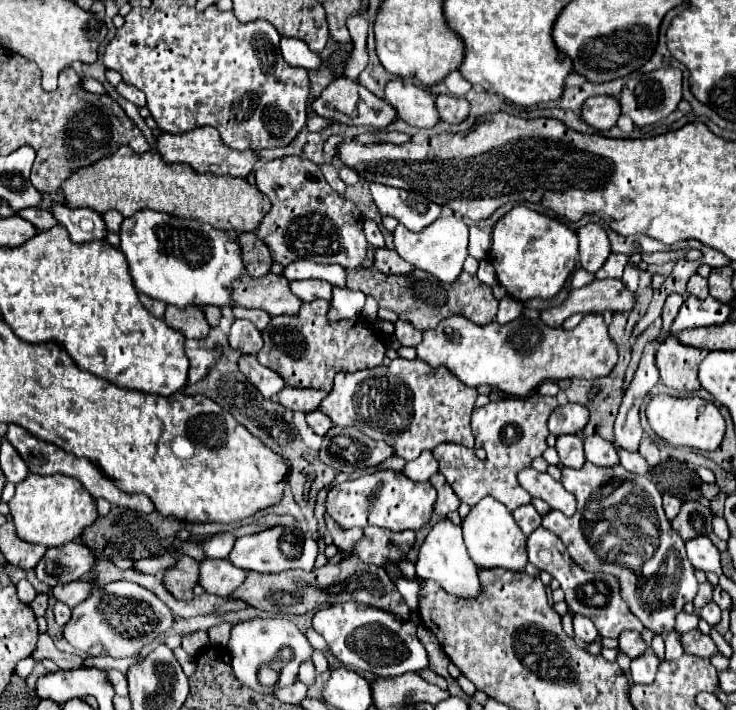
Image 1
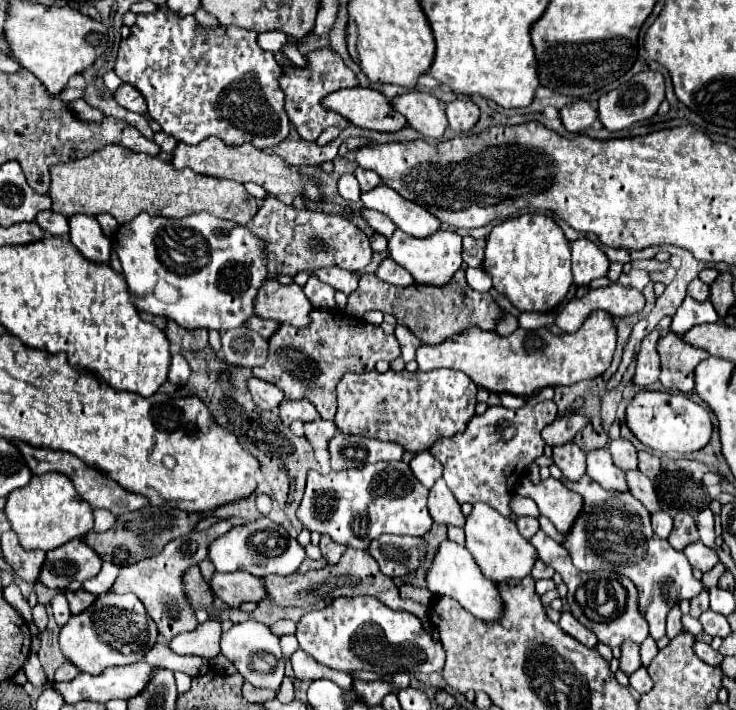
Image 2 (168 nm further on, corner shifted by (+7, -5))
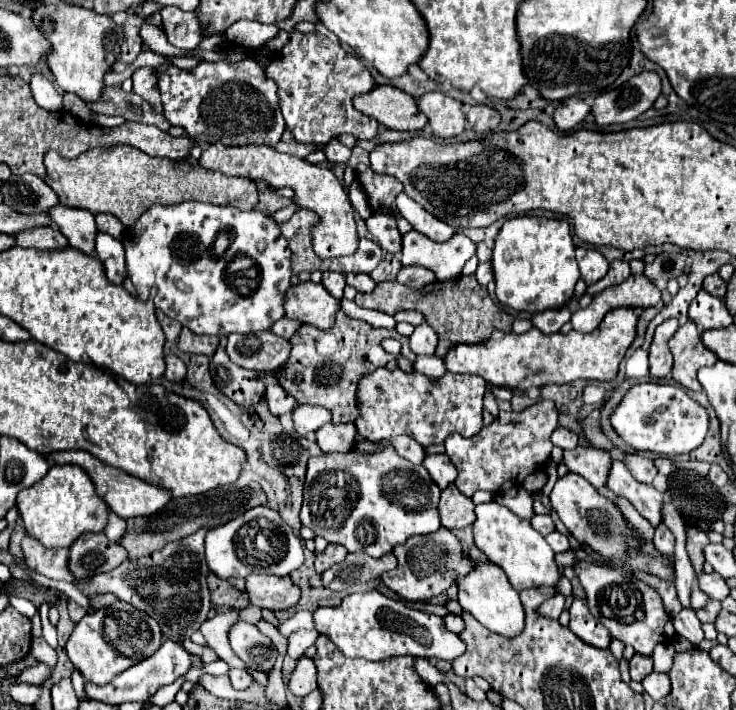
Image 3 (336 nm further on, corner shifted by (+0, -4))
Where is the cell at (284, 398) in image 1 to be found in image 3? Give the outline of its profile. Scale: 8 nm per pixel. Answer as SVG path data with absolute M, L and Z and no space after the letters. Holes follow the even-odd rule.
M296 406L294 412L294 426L298 434L306 434L310 430L318 430L322 424L330 422L330 412L322 406Z

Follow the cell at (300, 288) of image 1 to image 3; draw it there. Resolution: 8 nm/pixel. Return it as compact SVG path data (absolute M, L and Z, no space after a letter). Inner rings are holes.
M324 272L322 274L322 286L334 296L334 298L342 298L342 290L346 286L346 280L344 280L344 274L340 272Z

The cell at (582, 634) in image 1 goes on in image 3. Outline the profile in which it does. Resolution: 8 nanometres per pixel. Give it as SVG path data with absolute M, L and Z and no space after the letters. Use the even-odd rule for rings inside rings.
M574 600L570 606L570 630L582 638L586 644L596 648L608 648L610 644L610 632L590 616L590 610L586 608L586 600Z

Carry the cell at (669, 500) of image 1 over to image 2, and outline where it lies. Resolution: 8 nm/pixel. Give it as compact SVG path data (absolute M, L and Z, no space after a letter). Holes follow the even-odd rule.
M659 511L659 513L653 513L651 521L653 521L655 535L659 535L661 539L667 539L669 533L671 533L671 529L673 529L673 519L665 511Z

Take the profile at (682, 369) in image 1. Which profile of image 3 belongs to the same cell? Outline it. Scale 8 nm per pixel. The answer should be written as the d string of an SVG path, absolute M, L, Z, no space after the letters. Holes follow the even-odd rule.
M688 320L670 338L670 352L674 356L672 378L674 378L674 382L682 384L684 388L690 388L696 392L702 390L700 382L696 380L698 368L712 366L718 360L718 356L702 344L700 334L702 334L700 328Z

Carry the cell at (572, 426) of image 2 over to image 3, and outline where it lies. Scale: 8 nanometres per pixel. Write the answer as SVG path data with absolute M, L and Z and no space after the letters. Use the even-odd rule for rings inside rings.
M558 426L558 428L554 430L554 434L552 434L552 444L554 444L554 446L560 446L562 450L566 450L566 448L576 448L576 446L578 446L578 434L570 432L570 430L564 428L564 426Z

